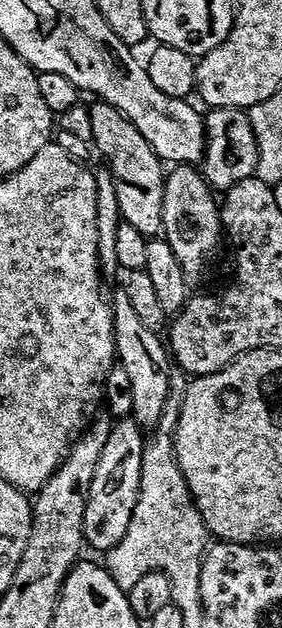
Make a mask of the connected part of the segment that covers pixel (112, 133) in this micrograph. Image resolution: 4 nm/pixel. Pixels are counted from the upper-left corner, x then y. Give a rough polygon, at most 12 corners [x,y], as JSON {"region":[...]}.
{"region":[[89,105],[121,220],[162,232],[166,166],[115,107]]}

